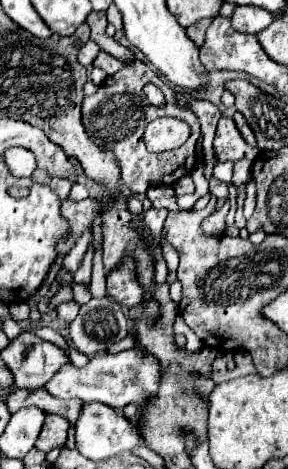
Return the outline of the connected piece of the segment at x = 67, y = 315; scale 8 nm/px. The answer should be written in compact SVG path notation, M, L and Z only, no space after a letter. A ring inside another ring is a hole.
M64 302L64 304L58 306L56 312L58 312L58 318L60 318L60 320L64 320L64 322L70 324L70 322L78 316L78 310L80 310L80 308L78 308L76 302Z

